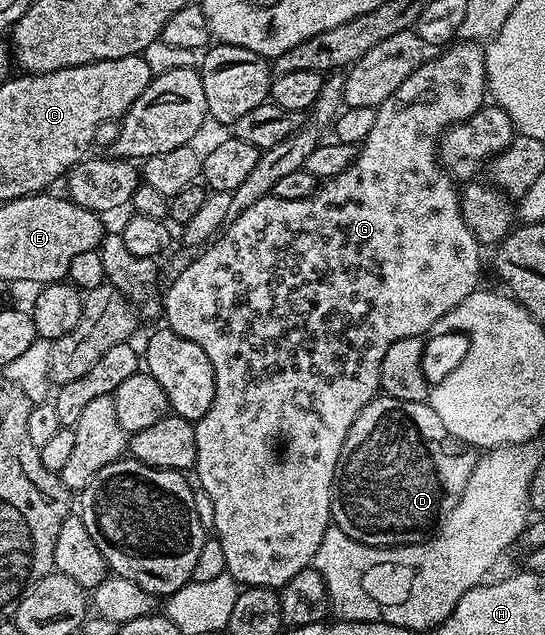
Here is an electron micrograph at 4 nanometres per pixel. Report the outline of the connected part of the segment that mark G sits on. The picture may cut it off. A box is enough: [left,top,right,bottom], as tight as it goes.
[162,41,488,589]

